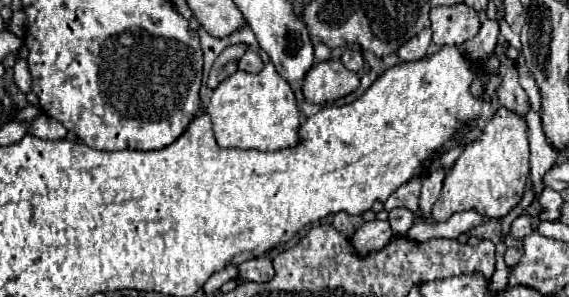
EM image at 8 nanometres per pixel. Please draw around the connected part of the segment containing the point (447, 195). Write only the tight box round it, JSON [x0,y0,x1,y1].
[431,108,529,222]

